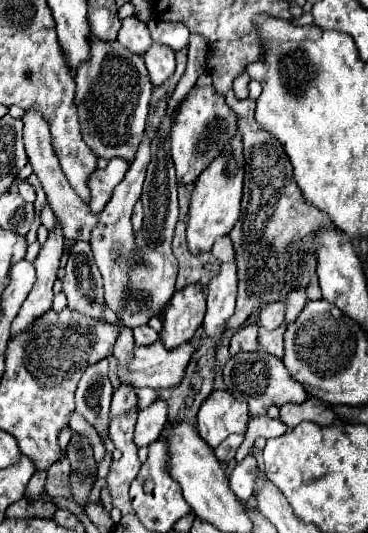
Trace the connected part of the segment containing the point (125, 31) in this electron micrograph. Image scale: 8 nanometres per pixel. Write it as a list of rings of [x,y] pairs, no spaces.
[[[135,16],[123,20],[123,26],[121,26],[121,30],[119,30],[117,40],[119,40],[119,44],[123,44],[127,50],[131,50],[133,54],[139,54],[139,56],[145,56],[145,52],[147,52],[149,46],[153,44],[153,38],[151,38],[151,34],[149,34],[147,24],[143,24],[141,20],[137,20]]]

